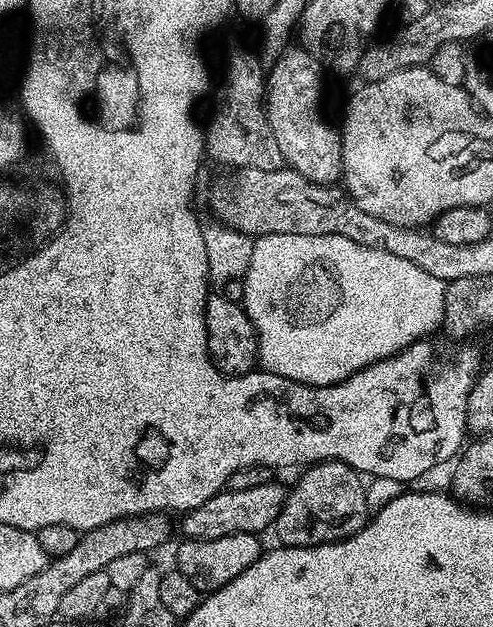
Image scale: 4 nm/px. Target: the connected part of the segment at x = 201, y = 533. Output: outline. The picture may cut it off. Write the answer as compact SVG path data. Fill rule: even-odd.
M271 480L258 487L250 487L246 491L225 488L215 493L209 501L202 503L197 509L183 514L183 536L188 539L203 539L231 533L263 534L263 529L270 528L279 519L280 513L282 517L286 509L286 489L276 484L275 480Z

